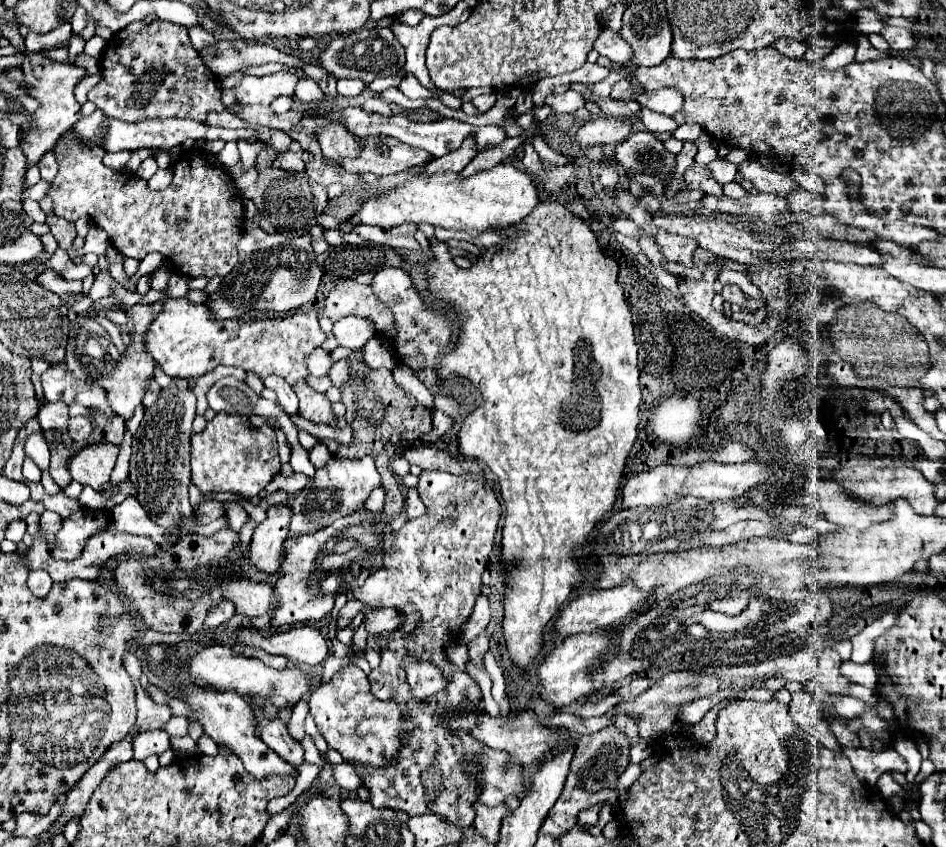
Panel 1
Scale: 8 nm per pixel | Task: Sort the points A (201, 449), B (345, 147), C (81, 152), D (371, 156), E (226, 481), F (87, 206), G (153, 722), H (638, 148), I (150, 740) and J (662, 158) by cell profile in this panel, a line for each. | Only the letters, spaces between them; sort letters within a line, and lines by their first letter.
A E
B
C F
D
G
H J
I

